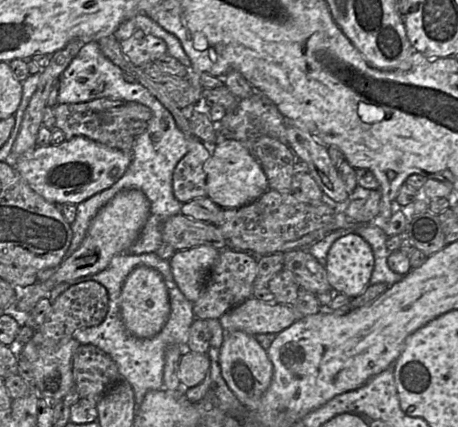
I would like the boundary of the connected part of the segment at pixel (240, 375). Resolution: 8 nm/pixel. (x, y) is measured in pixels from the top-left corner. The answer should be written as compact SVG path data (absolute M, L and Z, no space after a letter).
M226 331L220 349L219 362L222 375L237 399L250 411L255 411L267 388L270 386L274 368L266 350L254 335L244 331Z

